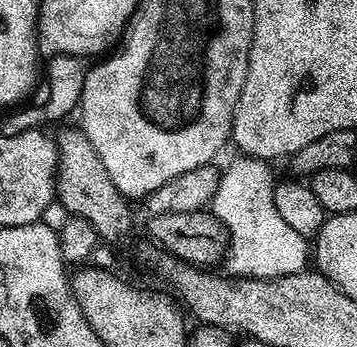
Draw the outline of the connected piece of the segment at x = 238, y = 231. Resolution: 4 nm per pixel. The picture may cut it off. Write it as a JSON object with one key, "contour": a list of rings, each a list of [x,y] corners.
{"contour":[[[239,154],[236,157],[227,169],[222,169],[217,194],[209,205],[210,211],[225,225],[230,236],[230,247],[225,257],[226,271],[233,276],[252,276],[258,280],[272,280],[304,271],[309,264],[309,240],[297,234],[297,230],[293,230],[281,219],[281,214],[277,214],[277,206],[273,202],[277,180],[271,177],[272,165],[254,154]]]}

